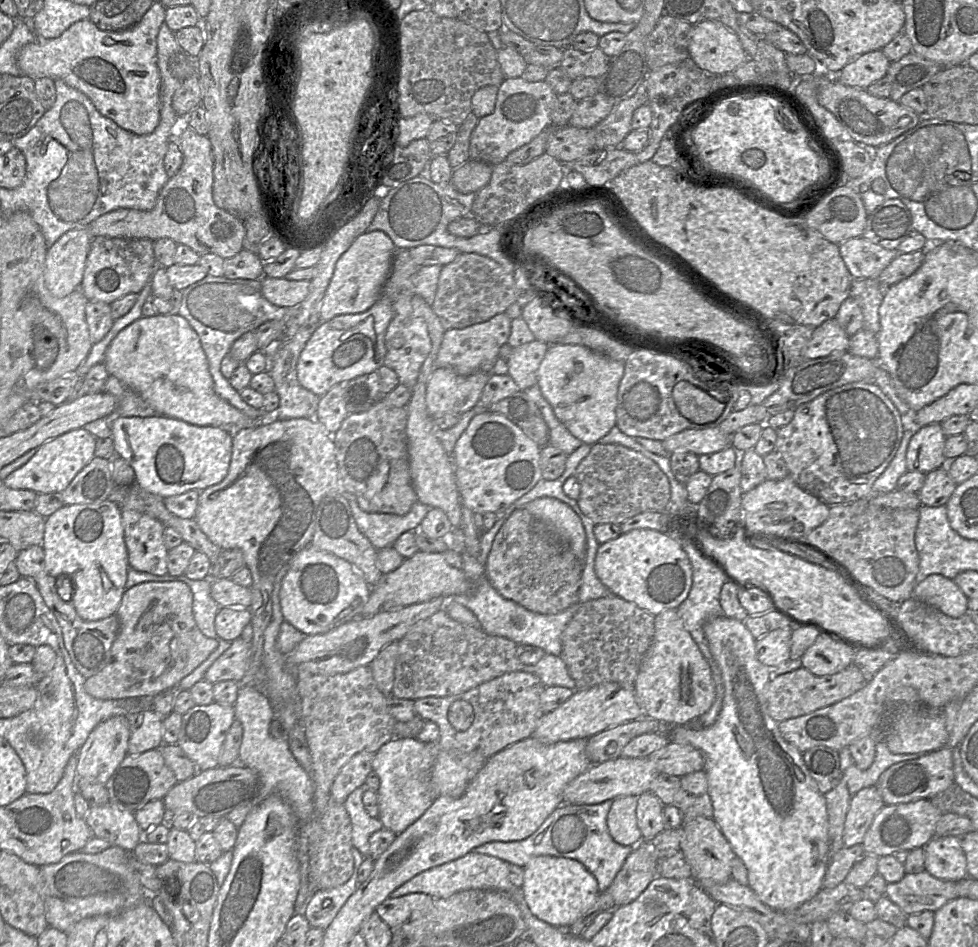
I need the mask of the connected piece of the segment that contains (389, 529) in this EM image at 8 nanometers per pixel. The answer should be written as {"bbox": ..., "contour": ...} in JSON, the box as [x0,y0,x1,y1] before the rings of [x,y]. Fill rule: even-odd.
{"bbox":[346,494,431,551],"contour":[[[346,494],[346,498],[358,530],[378,551],[385,547],[392,547],[403,533],[417,531],[431,509],[416,501],[405,515],[366,513],[358,506],[356,495]]]}

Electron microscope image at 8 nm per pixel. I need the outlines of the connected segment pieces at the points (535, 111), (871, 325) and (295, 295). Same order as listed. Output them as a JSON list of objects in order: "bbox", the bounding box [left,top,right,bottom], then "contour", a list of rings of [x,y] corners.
[{"bbox":[469,78,557,165],"contour":[[[505,78],[498,88],[494,111],[479,118],[470,137],[469,156],[472,160],[496,165],[514,150],[532,141],[552,126],[551,113],[557,94],[545,81],[528,82],[523,78]]]},{"bbox":[850,279,891,334],"contour":[[[855,279],[850,291],[850,297],[854,298],[860,306],[863,317],[863,329],[877,334],[880,330],[879,307],[891,285],[881,283],[876,279]]]},{"bbox":[260,276,310,307],"contour":[[[264,276],[260,279],[263,296],[279,307],[298,306],[306,299],[310,291],[310,281],[291,281],[284,278]]]}]

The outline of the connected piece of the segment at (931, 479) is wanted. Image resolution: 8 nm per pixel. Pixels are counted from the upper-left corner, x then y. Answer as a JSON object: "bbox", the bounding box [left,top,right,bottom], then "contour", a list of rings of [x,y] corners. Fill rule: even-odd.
{"bbox":[918,466,956,507],"contour":[[[942,466],[926,474],[918,496],[922,505],[938,507],[947,504],[956,487],[947,467]]]}

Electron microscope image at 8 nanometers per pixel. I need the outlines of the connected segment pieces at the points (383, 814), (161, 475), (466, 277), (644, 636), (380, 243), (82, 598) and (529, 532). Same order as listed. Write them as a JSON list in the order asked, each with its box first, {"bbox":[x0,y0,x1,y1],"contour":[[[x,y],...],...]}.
[{"bbox":[372,738,436,834],"contour":[[[394,738],[383,744],[374,754],[372,770],[380,779],[378,818],[383,828],[395,834],[414,823],[436,799],[431,783],[431,772],[436,758],[436,744],[427,744],[416,738]]]},{"bbox":[110,415,233,498],"contour":[[[164,415],[150,417],[113,417],[110,420],[115,453],[125,459],[135,472],[141,488],[162,498],[189,490],[203,489],[221,482],[228,473],[233,434],[221,427],[195,426]]]},{"bbox":[432,253,516,330],"contour":[[[460,253],[456,259],[442,266],[432,309],[444,330],[461,329],[481,323],[503,313],[516,302],[513,274],[507,273],[494,260],[476,254]]]},{"bbox":[559,595,654,690],"contour":[[[615,595],[582,604],[562,633],[562,652],[559,655],[566,664],[569,675],[576,682],[576,690],[586,690],[608,682],[634,690],[641,661],[654,636],[654,622],[654,615]]]},{"bbox":[320,231,396,321],"contour":[[[366,231],[359,235],[339,257],[321,304],[320,320],[327,321],[338,315],[362,313],[382,295],[396,252],[390,237],[383,231]]]},{"bbox":[42,499,129,621],"contour":[[[106,499],[98,503],[62,506],[46,518],[42,547],[45,554],[45,572],[53,577],[68,576],[71,579],[71,601],[83,620],[97,621],[116,614],[126,591],[129,563],[121,508],[115,502]]]},{"bbox":[485,508,583,615],"contour":[[[525,508],[514,510],[505,520],[485,564],[486,578],[504,598],[544,615],[557,614],[577,602],[582,572],[583,563]]]}]

